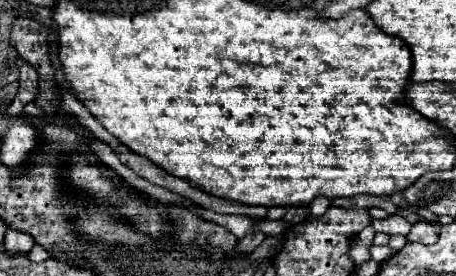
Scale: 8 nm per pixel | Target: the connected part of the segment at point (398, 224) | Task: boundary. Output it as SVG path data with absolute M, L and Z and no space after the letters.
M389 215L387 219L373 219L371 225L373 225L375 231L387 233L387 235L393 235L393 233L405 235L405 233L409 233L409 229L411 229L411 223L405 221L401 215Z

